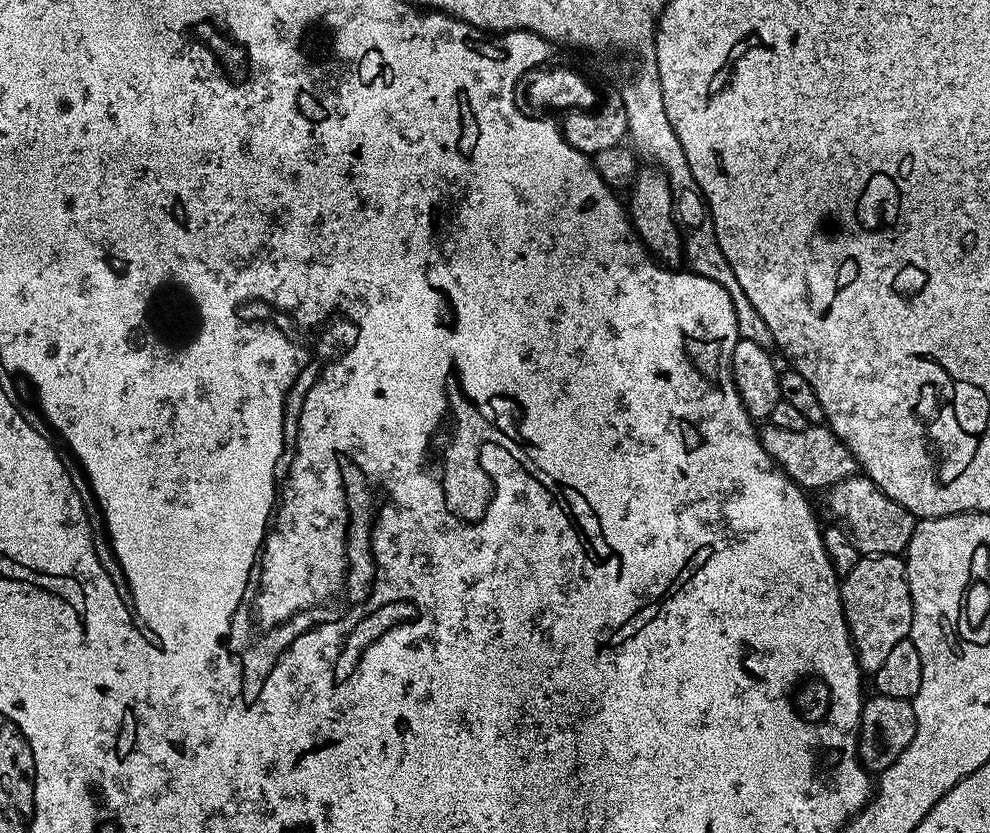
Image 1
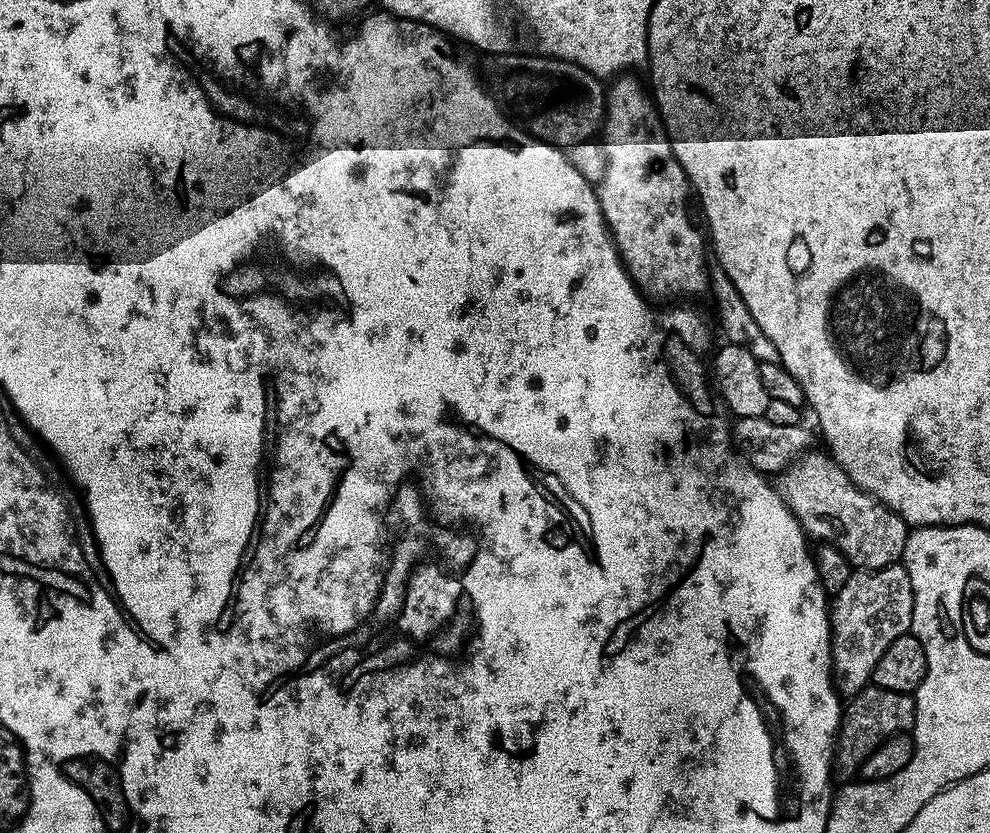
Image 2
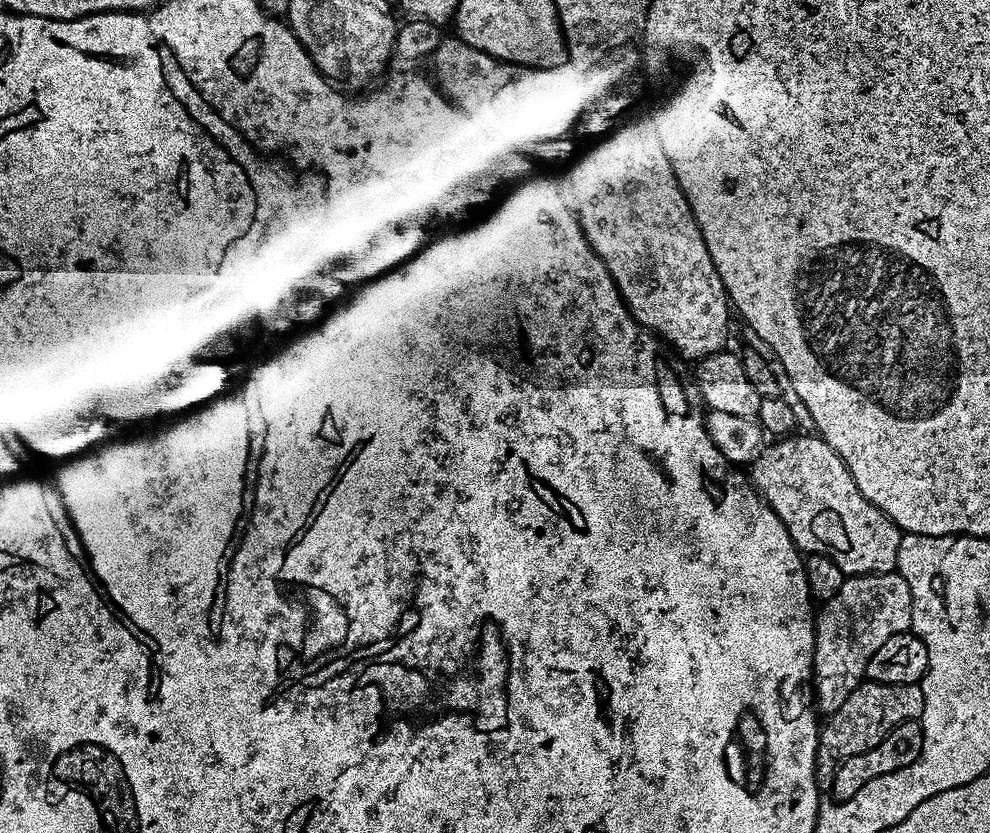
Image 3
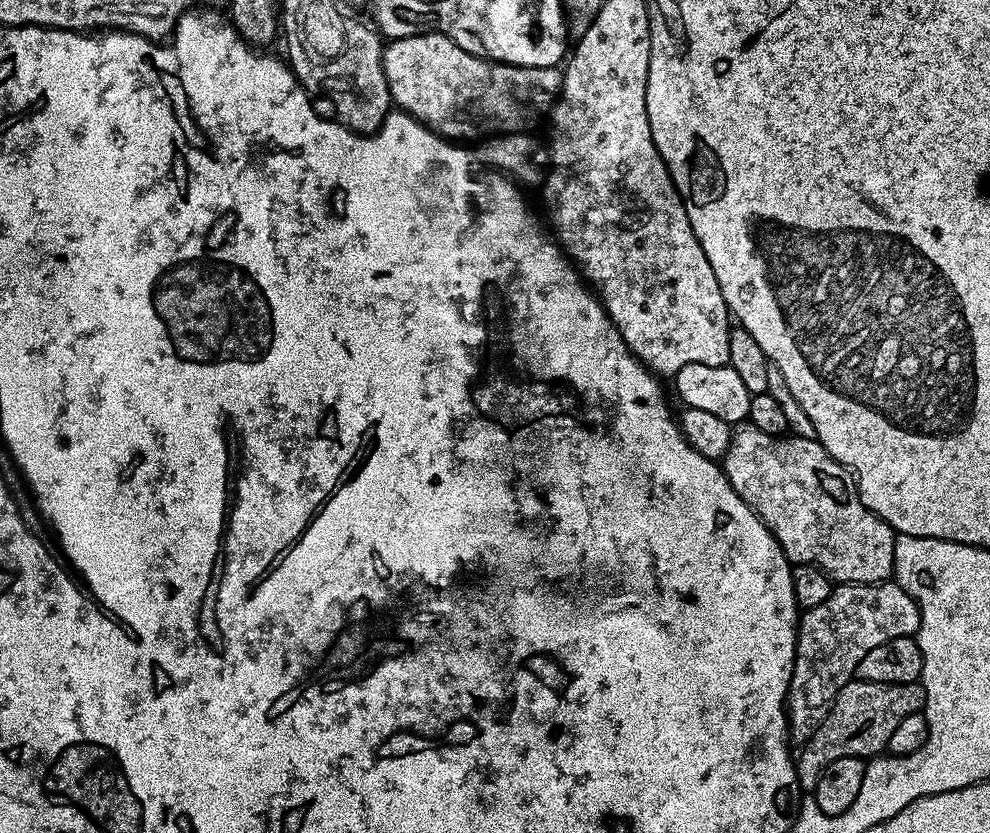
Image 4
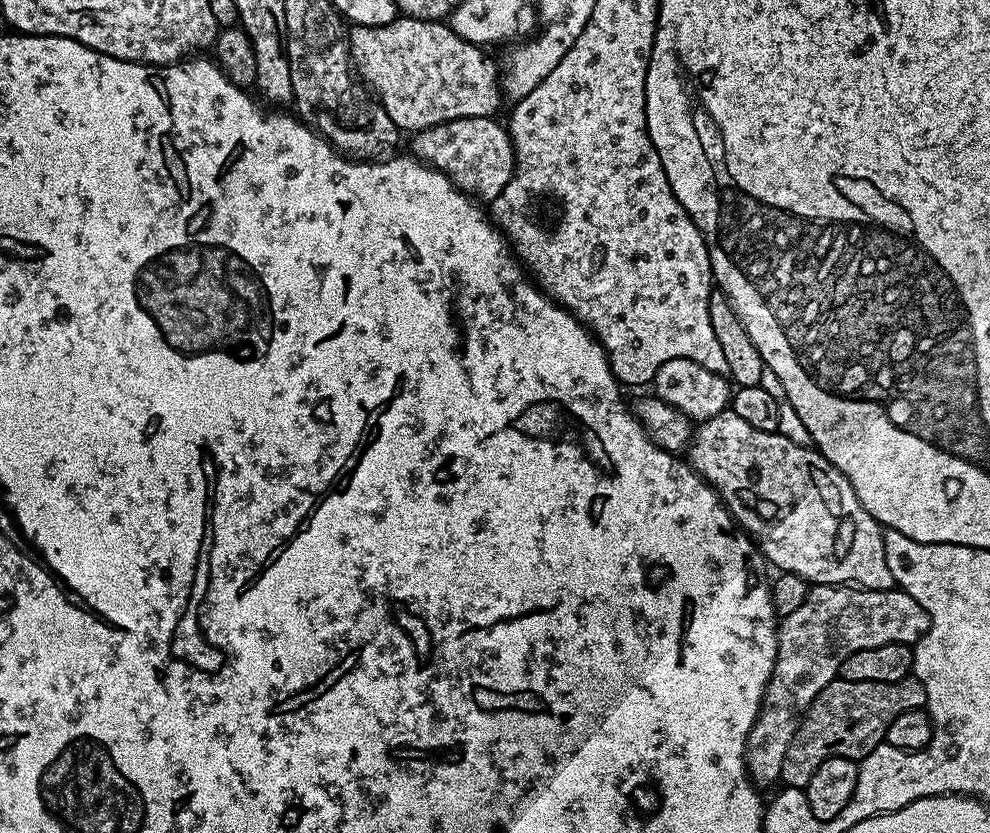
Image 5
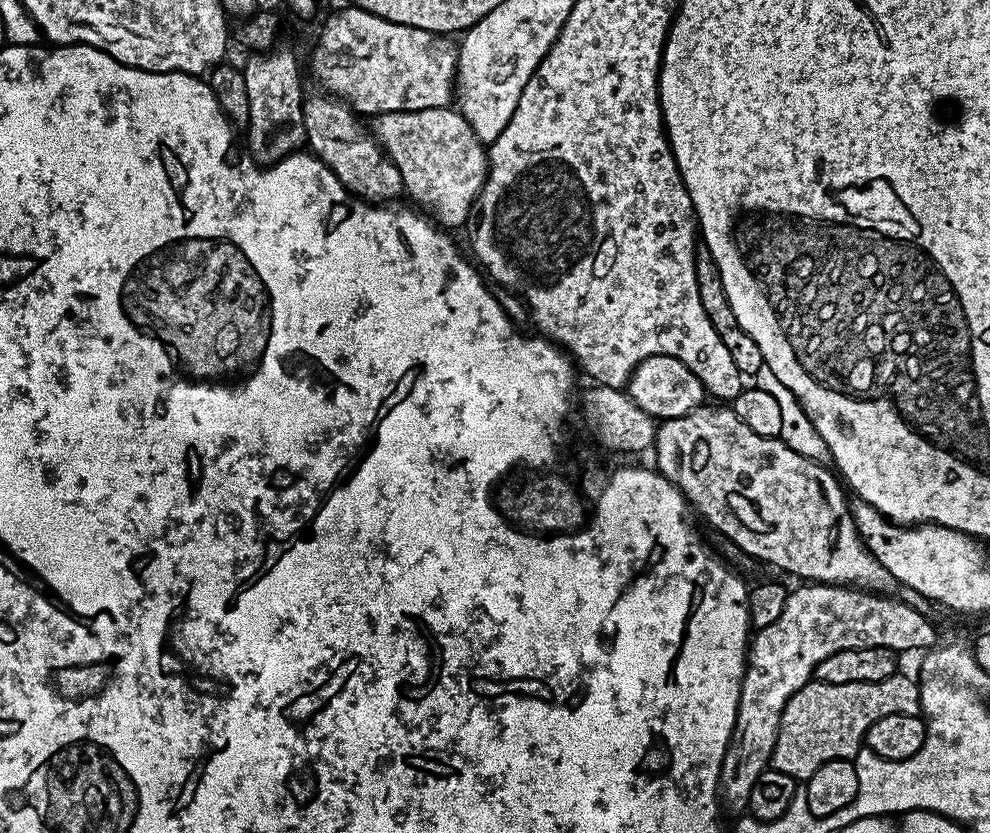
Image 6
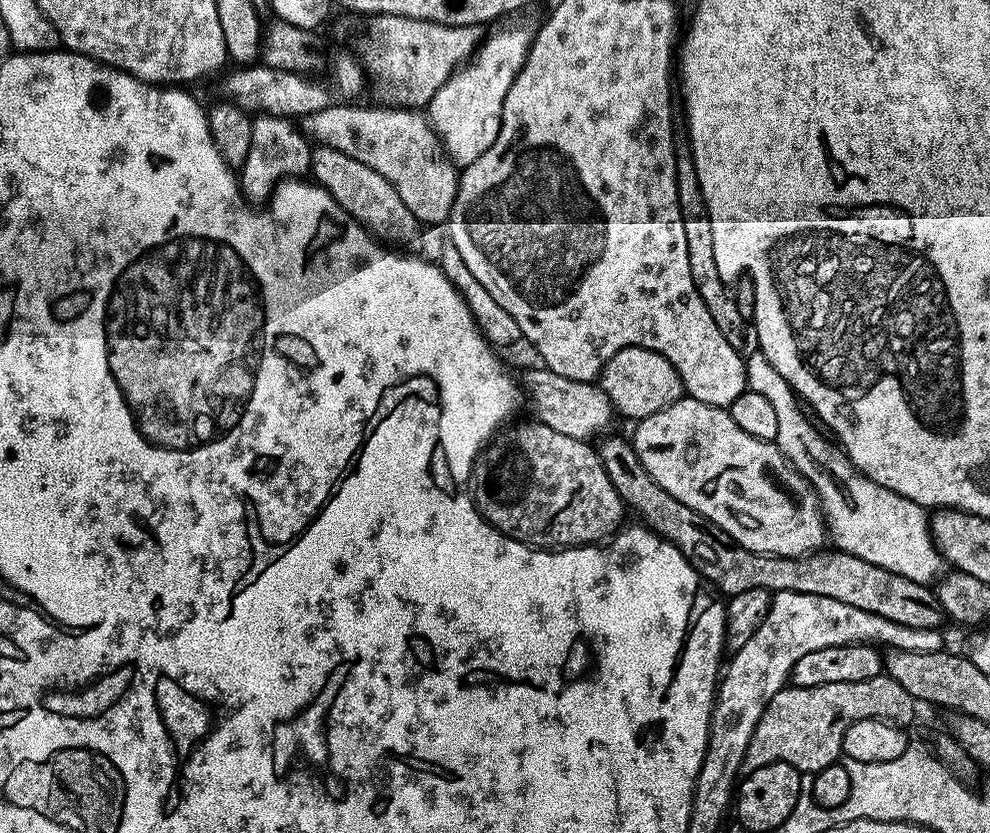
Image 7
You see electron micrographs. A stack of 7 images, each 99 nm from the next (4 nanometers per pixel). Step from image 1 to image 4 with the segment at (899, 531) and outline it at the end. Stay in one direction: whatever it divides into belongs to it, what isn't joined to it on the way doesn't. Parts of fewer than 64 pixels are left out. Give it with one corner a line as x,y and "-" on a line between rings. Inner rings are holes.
745,422
733,431
732,441
728,447
728,453
724,455
722,467
728,476
730,486
734,486
734,490
742,498
742,502
746,502
746,506
750,506
750,510
754,510
754,514
758,514
758,518
772,532
773,538
782,546
782,550
787,554
792,564
816,564
823,570
827,576
831,576
836,584
878,584
887,581
893,575
892,563
894,562
894,542
897,533
892,531
882,518
878,518
874,513
865,506
860,500
860,494
856,490
853,477
847,468
840,464
825,448
822,447
819,440
811,440
810,438
802,438
793,435
792,440
788,440
784,436
771,436
762,430
758,430
758,426
754,426
751,422

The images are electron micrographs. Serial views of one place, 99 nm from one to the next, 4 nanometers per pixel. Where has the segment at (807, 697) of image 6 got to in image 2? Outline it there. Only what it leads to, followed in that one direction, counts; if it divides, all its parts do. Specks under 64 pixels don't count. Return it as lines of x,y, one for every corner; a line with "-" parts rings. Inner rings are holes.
869,686
847,701
842,712
840,733
836,735
834,772
848,782
859,773
861,764
870,758
884,741
907,733
916,722
916,701
909,693

